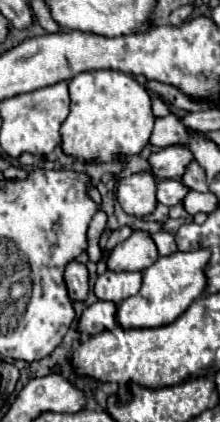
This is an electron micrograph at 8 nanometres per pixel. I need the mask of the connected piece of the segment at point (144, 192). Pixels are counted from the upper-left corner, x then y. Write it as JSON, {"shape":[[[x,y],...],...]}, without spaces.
{"shape":[[[148,171],[124,177],[118,183],[118,203],[128,215],[136,215],[136,217],[150,215],[158,205],[156,177]]]}

